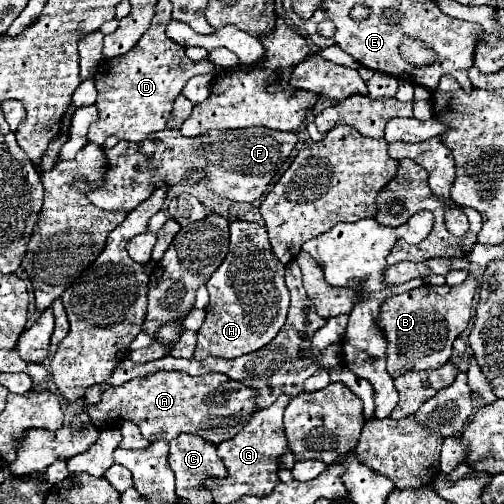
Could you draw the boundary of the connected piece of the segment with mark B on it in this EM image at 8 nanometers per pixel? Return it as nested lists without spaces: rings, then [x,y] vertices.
[[[468,277],[460,285],[422,285],[402,295],[386,299],[376,319],[380,331],[386,335],[388,373],[398,377],[406,371],[430,371],[448,363],[452,355],[452,343],[468,327],[472,299],[478,289],[478,281]]]

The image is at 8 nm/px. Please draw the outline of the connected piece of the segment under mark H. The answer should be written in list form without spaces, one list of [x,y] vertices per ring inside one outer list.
[[[232,221],[230,233],[228,255],[206,283],[210,303],[206,307],[206,321],[198,329],[198,347],[194,353],[198,361],[210,355],[234,359],[252,353],[268,345],[286,321],[290,293],[284,283],[284,265],[278,263],[266,229],[258,223]]]

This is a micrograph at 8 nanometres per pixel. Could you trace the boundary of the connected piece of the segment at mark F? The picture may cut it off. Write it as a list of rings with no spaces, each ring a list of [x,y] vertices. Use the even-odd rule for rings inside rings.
[[[178,95],[174,101],[174,111],[168,119],[168,127],[160,133],[150,135],[144,141],[130,143],[128,149],[118,157],[118,163],[106,173],[106,183],[100,189],[90,191],[86,183],[78,181],[76,187],[88,191],[88,199],[100,209],[108,211],[132,211],[142,201],[146,201],[154,189],[166,185],[178,185],[186,171],[198,167],[220,167],[220,177],[224,179],[224,197],[232,201],[256,201],[266,191],[268,183],[282,167],[282,163],[290,157],[292,149],[300,141],[298,133],[272,131],[264,127],[248,127],[246,131],[210,131],[202,137],[184,137],[180,127],[184,119],[190,115],[190,101],[184,95]],[[178,131],[178,135],[174,135]]]

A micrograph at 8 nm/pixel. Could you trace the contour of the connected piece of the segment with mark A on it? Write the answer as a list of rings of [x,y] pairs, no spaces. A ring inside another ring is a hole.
[[[158,371],[120,387],[108,387],[96,407],[86,405],[86,415],[90,423],[98,423],[102,429],[118,429],[122,421],[134,421],[148,441],[172,441],[182,433],[192,433],[218,445],[236,437],[258,411],[254,393],[252,387],[220,373],[190,377],[176,371]]]

